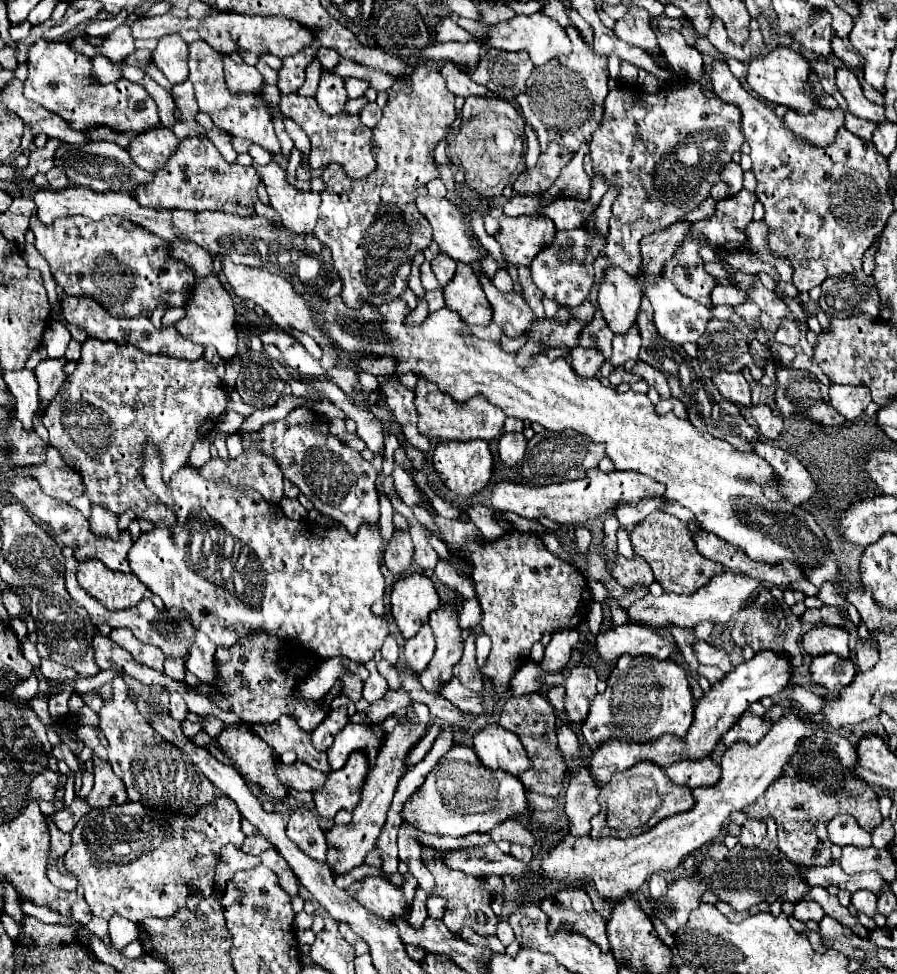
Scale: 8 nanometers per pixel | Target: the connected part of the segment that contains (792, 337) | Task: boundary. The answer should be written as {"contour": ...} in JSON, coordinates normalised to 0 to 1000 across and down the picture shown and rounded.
{"contour":[[[873,329],[868,339],[864,341],[864,349],[868,353],[886,355],[886,353],[891,353],[891,347],[893,347],[893,339],[891,339],[891,333],[884,329]]]}

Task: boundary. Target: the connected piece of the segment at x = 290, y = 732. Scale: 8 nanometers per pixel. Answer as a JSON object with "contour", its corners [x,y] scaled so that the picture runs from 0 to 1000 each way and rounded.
{"contour":[[[315,735],[309,743],[304,745],[282,745],[282,752],[287,756],[291,756],[298,764],[302,764],[307,768],[309,774],[315,774],[320,770],[327,770],[331,774],[331,778],[353,791],[367,793],[367,782],[365,782],[365,774],[362,772],[353,772],[347,766],[347,758],[342,752],[338,752],[336,747],[331,747],[329,737],[324,739],[322,735]]]}

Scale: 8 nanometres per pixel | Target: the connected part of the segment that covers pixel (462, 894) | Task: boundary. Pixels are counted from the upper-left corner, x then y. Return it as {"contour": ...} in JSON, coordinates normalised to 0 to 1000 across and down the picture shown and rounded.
{"contour":[[[472,869],[472,883],[476,887],[476,891],[480,893],[480,897],[485,899],[485,912],[480,916],[480,920],[494,920],[498,930],[496,930],[496,940],[494,940],[494,949],[507,959],[507,963],[512,963],[512,957],[514,953],[521,949],[521,945],[530,943],[530,934],[538,934],[543,940],[543,947],[536,950],[532,947],[533,951],[525,952],[531,958],[537,961],[545,961],[553,959],[553,950],[556,947],[556,943],[550,938],[547,934],[547,920],[543,920],[541,912],[538,912],[538,906],[536,901],[532,899],[525,899],[525,897],[518,897],[518,895],[507,895],[503,891],[498,891],[498,887],[494,887],[494,883],[489,883],[489,873],[485,873],[483,869]]]}

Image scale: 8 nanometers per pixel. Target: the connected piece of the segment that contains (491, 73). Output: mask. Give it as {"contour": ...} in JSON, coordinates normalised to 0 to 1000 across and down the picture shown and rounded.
{"contour":[[[550,51],[550,57],[552,60],[543,55],[536,60],[525,80],[532,86],[543,88],[552,99],[572,105],[579,97],[585,94],[585,84],[596,68],[592,66],[588,53]]]}

